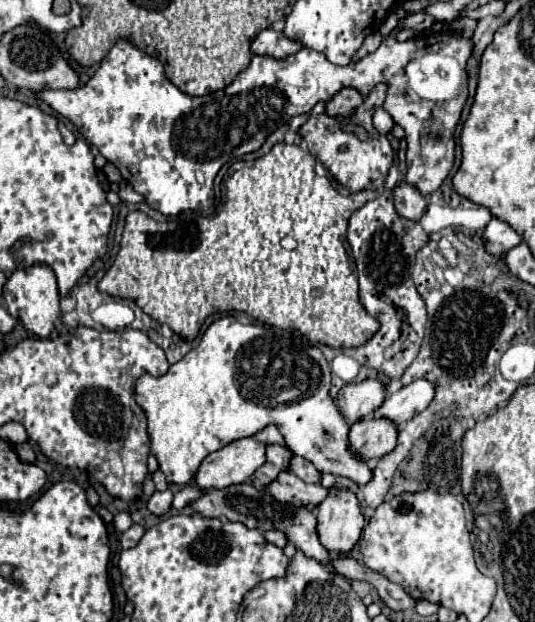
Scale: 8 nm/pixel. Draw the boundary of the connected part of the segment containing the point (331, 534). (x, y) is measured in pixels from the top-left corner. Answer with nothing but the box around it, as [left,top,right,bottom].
[316,489,364,555]

